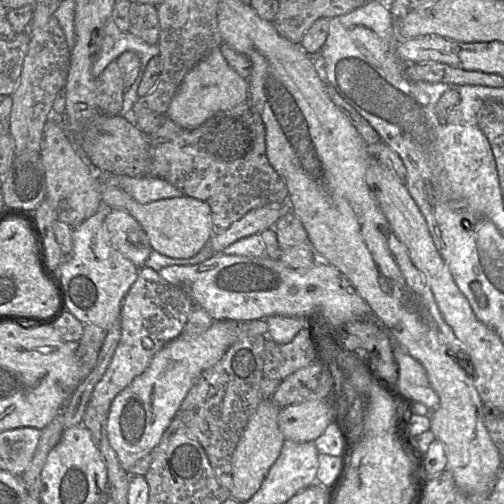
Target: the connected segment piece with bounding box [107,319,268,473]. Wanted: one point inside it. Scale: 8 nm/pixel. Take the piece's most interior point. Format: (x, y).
(139, 415)

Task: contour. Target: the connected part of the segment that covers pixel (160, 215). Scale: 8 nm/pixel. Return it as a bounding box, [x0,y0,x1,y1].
[100,181,212,258]

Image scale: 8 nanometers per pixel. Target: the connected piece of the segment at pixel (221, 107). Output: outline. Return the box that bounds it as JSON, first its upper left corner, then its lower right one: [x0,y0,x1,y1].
[166,47,247,129]

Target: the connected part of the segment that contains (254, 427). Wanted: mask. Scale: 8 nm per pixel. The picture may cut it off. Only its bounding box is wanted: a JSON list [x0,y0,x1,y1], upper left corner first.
[230,399,285,502]

